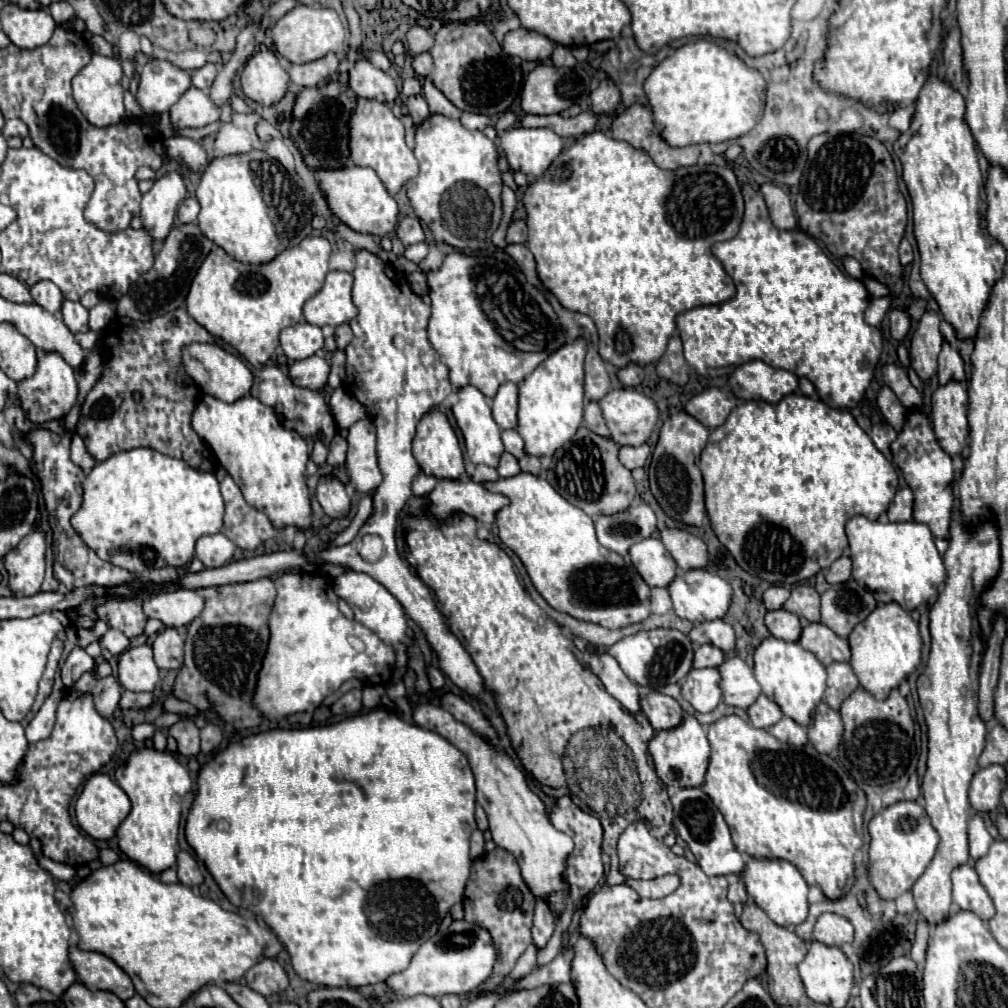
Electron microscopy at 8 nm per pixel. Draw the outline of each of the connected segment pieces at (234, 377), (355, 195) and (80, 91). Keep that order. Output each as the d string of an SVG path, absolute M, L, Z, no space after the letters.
M192 342L192 344L184 346L182 364L184 364L188 376L192 376L192 380L196 380L196 384L202 388L202 392L206 392L214 398L220 398L224 402L234 402L234 400L246 396L252 386L252 372L248 370L248 366L240 358L222 350L216 344Z
M348 166L348 168L336 168L336 170L320 170L318 182L320 182L320 188L324 192L330 212L354 232L384 236L396 228L398 204L386 192L384 184L380 182L380 178L376 176L372 168Z
M94 54L90 64L84 66L76 78L72 80L72 90L74 90L74 100L78 104L78 108L82 110L82 114L94 124L94 126L112 126L118 124L126 118L126 110L124 110L124 90L120 86L124 72L122 72L122 64L116 58L106 58L100 54Z

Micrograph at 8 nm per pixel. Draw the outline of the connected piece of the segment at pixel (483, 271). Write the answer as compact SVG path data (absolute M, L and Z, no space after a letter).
M454 250L454 252L450 252L450 254L444 258L442 266L440 266L436 272L434 272L434 270L426 272L426 282L428 282L428 296L430 296L430 300L432 300L432 304L430 304L432 314L430 314L430 322L428 322L428 340L430 340L432 348L436 350L436 354L440 356L440 360L448 366L448 370L450 370L450 374L448 374L448 376L450 376L450 382L452 382L452 386L456 386L456 388L462 388L462 386L466 386L466 384L472 384L472 386L476 386L484 396L494 398L494 394L496 394L496 390L498 390L500 384L504 384L504 382L520 384L538 364L542 364L552 352L556 352L558 348L562 348L562 346L566 344L566 336L564 336L562 324L560 324L560 320L558 320L552 304L546 300L546 294L544 294L540 288L536 288L534 284L528 284L526 276L520 272L520 268L516 266L516 262L514 262L508 254L504 254L504 252L502 252L502 256L498 256L498 254L492 254L492 256L490 256L490 254L462 254L462 252Z

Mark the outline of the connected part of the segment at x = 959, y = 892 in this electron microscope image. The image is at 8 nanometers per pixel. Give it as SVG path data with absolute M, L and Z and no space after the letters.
M960 864L952 872L952 900L962 910L972 910L982 920L994 916L994 904L978 880L974 866Z

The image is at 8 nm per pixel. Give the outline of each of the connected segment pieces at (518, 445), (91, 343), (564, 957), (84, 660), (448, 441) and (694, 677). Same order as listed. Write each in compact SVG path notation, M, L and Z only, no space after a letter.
M504 430L502 432L502 442L504 442L504 448L512 456L516 456L516 458L524 456L524 440L520 438L520 434L516 430Z
M86 332L86 334L76 334L74 336L78 342L80 342L80 346L84 348L84 350L92 350L92 348L96 348L96 344L98 344L98 334L96 332Z
M564 946L556 960L540 966L536 964L534 970L530 974L526 974L524 978L516 980L514 986L508 990L508 992L516 992L516 990L534 990L534 988L540 988L540 986L546 986L546 984L570 984L574 982L572 976L570 976L570 964L572 964L572 956L574 956L574 950L572 946Z
M74 648L62 666L62 684L66 688L72 688L80 680L80 676L92 668L94 660L82 648Z
M438 408L422 418L412 452L418 466L428 476L440 480L460 480L464 476L464 460L458 438L448 418Z
M692 668L682 684L682 696L698 712L712 712L722 700L720 670L718 668Z

